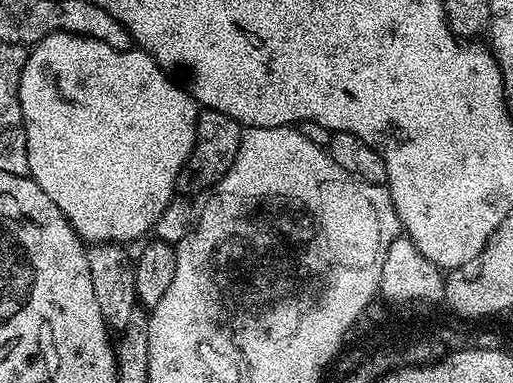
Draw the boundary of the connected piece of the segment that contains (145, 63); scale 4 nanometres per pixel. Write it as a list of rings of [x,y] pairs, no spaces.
[[[58,30],[46,36],[30,53],[22,69],[20,104],[26,129],[28,175],[40,186],[42,193],[46,193],[46,197],[50,197],[50,201],[58,205],[60,212],[67,217],[81,239],[92,245],[102,243],[129,245],[128,243],[134,242],[135,239],[143,240],[145,238],[143,235],[147,231],[149,234],[155,228],[158,217],[162,217],[162,209],[166,209],[166,205],[177,194],[176,182],[180,176],[180,170],[188,165],[190,153],[197,147],[198,104],[187,90],[167,71],[163,71],[145,51],[110,49],[110,45],[102,45],[102,41],[94,41],[85,35]]]

